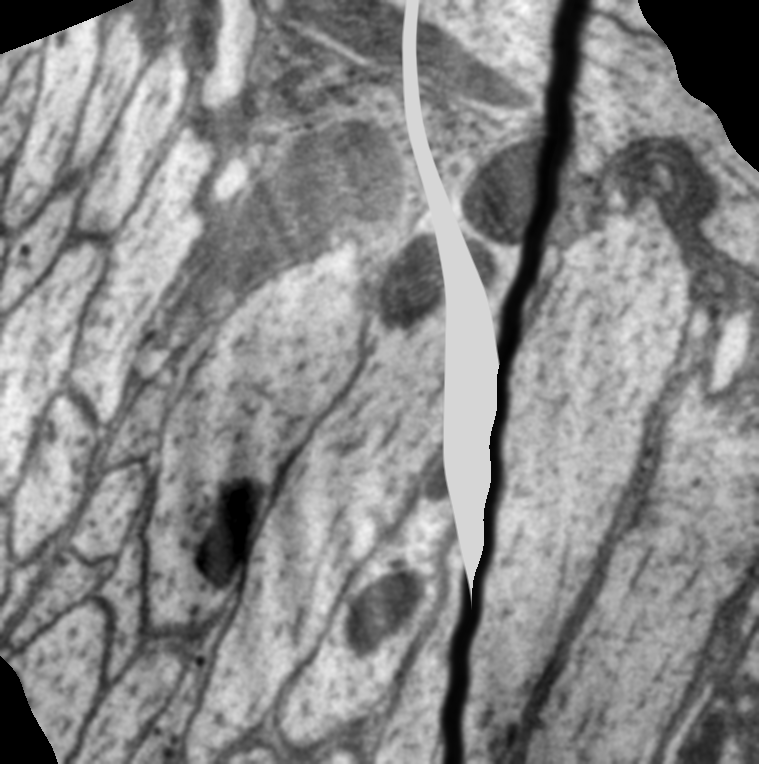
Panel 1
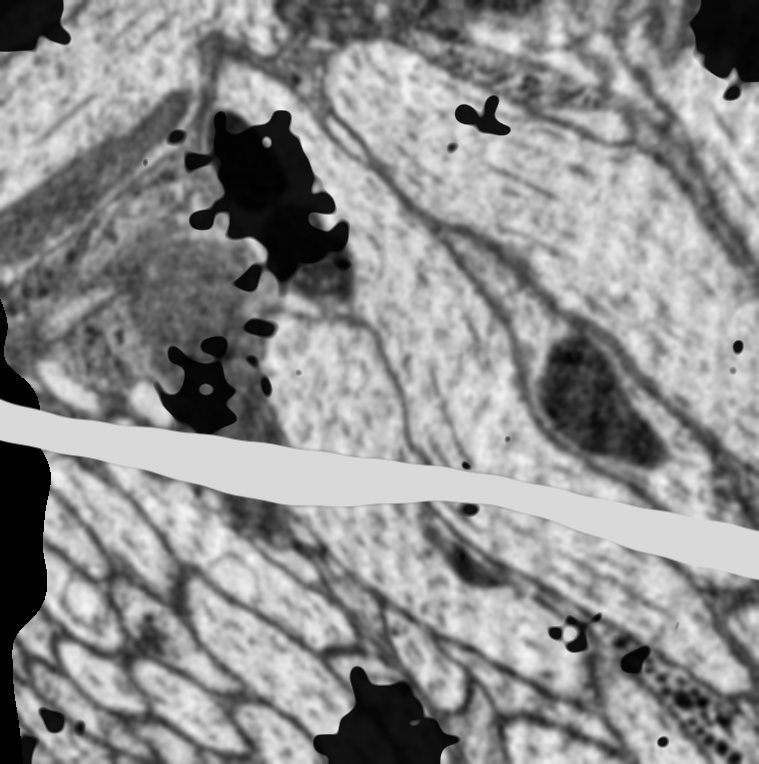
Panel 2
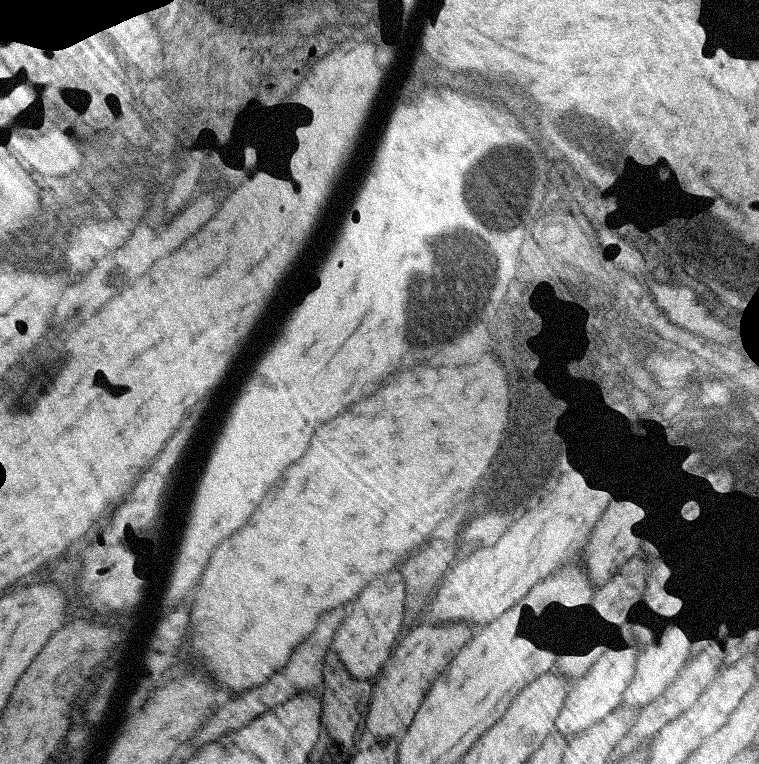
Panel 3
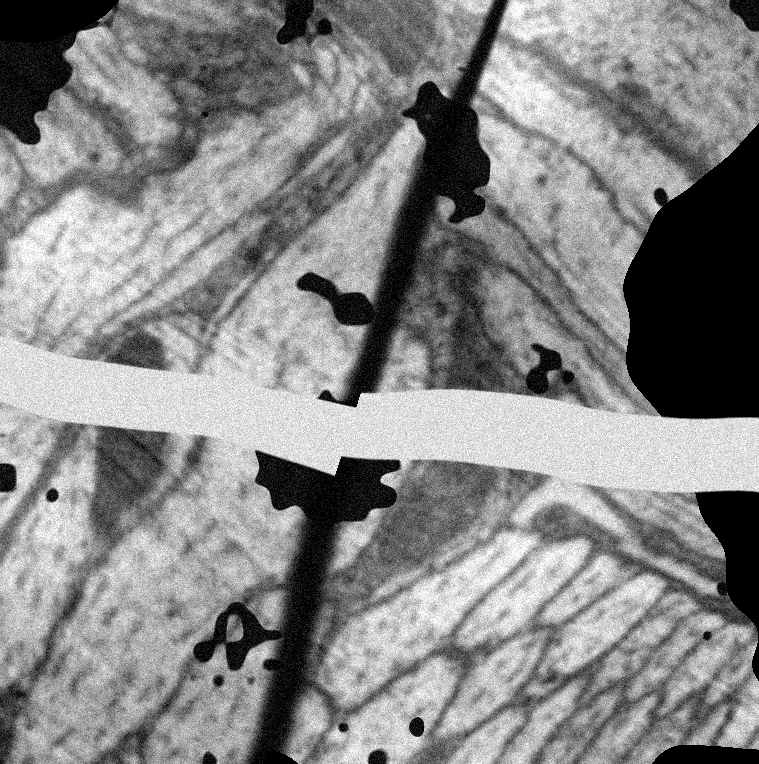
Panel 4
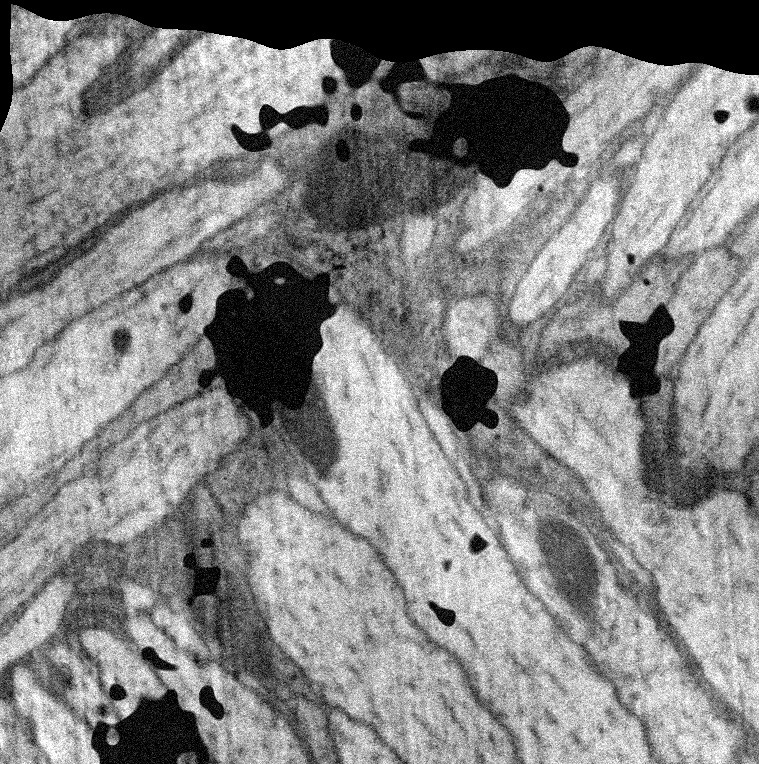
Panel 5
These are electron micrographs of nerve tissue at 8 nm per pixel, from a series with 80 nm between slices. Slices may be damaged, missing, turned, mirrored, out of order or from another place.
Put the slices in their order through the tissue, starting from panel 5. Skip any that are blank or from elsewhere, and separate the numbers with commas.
5, 4, 3, 2, 1

